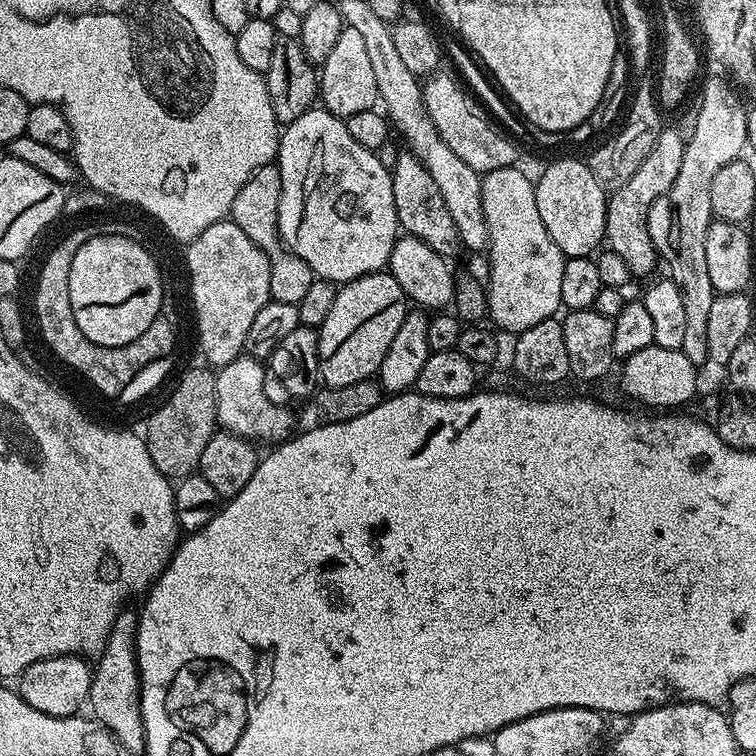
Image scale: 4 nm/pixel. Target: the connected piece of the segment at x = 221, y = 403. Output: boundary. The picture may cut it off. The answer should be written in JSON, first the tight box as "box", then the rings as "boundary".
{"box":[214,354,292,442],"boundary":[[[241,354],[237,360],[219,369],[216,375],[216,400],[214,416],[219,427],[226,432],[233,432],[246,440],[261,442],[283,442],[289,439],[292,428],[292,416],[283,404],[270,402],[264,389],[265,365],[252,356]]]}

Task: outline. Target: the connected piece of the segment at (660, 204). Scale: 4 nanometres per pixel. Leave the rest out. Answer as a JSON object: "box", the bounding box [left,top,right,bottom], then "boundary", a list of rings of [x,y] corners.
{"box":[647,79,747,278],"boundary":[[[710,79],[702,88],[700,108],[692,134],[687,137],[682,165],[674,184],[666,194],[656,199],[648,211],[647,230],[661,261],[666,262],[668,278],[692,276],[688,268],[696,268],[696,260],[706,260],[706,230],[712,220],[710,183],[722,166],[741,157],[747,147],[747,107],[741,95],[725,80]]]}

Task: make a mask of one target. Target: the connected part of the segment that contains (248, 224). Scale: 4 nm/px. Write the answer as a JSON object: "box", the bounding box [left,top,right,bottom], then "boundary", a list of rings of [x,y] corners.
{"box":[230,163,314,305],"boundary":[[[275,163],[262,166],[244,183],[242,190],[238,190],[238,198],[234,198],[230,219],[233,224],[238,226],[238,230],[243,230],[246,233],[246,238],[250,238],[250,242],[257,244],[266,253],[268,261],[272,263],[272,269],[270,270],[270,294],[272,299],[278,302],[290,302],[297,305],[302,302],[302,297],[309,292],[314,277],[310,266],[306,266],[306,262],[302,262],[302,258],[298,258],[298,254],[294,254],[282,242],[280,231],[278,230],[278,202],[281,198],[282,174],[279,167]]]}

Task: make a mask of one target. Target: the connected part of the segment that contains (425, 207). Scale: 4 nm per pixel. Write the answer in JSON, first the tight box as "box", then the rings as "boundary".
{"box":[392,150,462,258],"boundary":[[[409,150],[401,151],[398,162],[392,169],[392,189],[394,190],[394,210],[396,223],[407,235],[418,238],[430,246],[442,257],[452,258],[456,251],[461,251],[462,245],[454,219],[446,208],[445,199],[438,190],[438,185],[431,178],[430,171],[418,157]]]}

